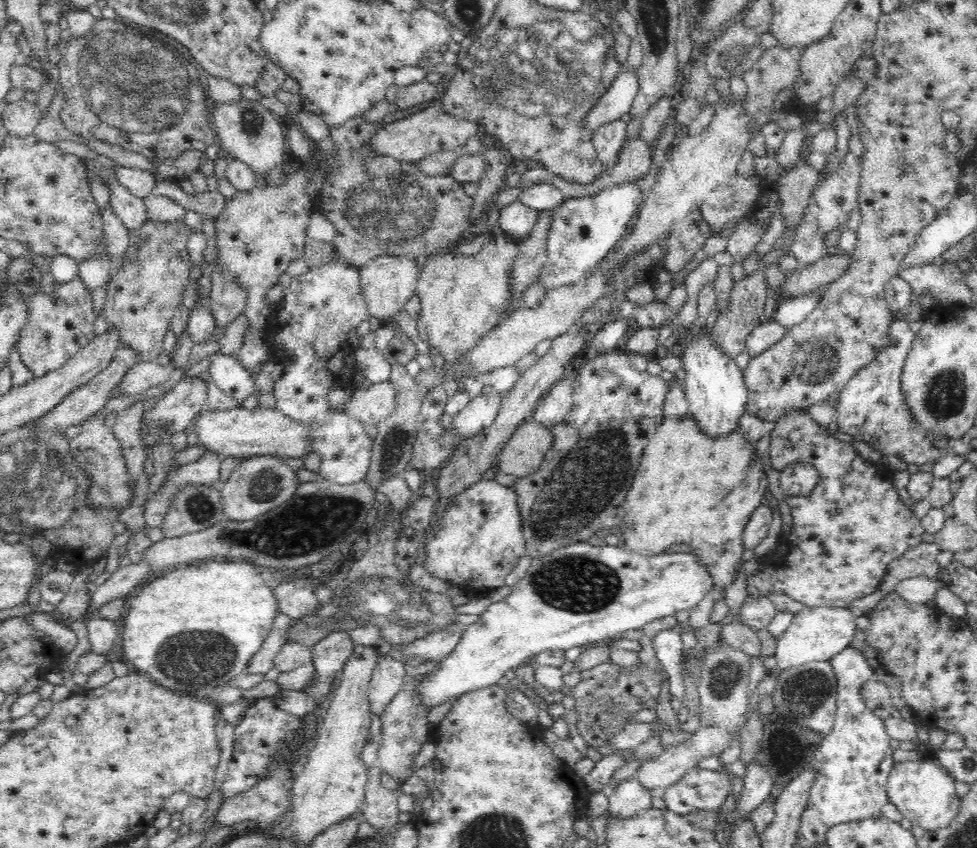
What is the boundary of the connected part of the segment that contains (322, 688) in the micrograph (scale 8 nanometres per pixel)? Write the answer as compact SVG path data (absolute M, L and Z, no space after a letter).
M332 628L311 646L317 684L309 694L316 702L319 703L330 692L336 672L349 662L354 648L349 628Z

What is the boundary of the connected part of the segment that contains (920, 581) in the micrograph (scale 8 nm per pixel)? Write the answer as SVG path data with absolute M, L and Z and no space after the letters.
M910 576L904 578L896 584L895 592L900 594L900 597L906 598L911 602L926 603L929 600L934 600L938 590L942 589L944 584L937 576Z

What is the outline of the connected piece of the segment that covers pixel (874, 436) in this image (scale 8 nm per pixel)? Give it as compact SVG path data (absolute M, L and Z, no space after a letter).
M893 320L889 324L889 343L861 366L846 382L838 399L836 421L838 431L863 440L878 452L888 456L898 454L908 465L921 465L934 461L945 452L948 437L920 425L911 411L902 386L902 374L915 334L906 320Z

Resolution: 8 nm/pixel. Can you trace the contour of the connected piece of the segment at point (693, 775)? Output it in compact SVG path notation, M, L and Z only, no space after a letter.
M694 768L665 788L663 798L669 810L688 815L700 808L720 808L731 792L727 772Z

